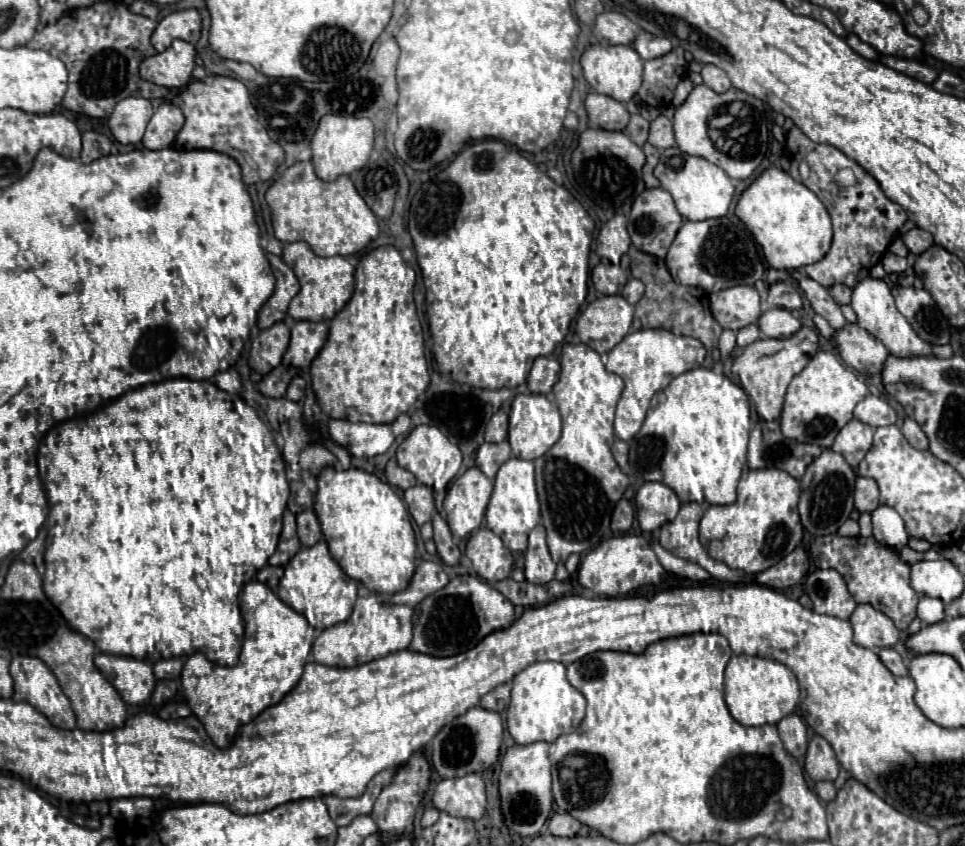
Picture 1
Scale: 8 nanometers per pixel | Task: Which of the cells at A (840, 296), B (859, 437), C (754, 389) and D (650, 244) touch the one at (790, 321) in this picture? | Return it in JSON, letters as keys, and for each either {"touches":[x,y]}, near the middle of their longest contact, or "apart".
{"A":"apart","B":"apart","C":{"touches":[782,337]},"D":"apart"}

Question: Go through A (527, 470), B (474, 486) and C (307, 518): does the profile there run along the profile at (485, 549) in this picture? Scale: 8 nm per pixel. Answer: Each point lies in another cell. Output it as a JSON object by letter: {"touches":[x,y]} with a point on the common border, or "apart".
{"A":{"touches":[500,539]},"B":{"touches":[474,530]},"C":"apart"}

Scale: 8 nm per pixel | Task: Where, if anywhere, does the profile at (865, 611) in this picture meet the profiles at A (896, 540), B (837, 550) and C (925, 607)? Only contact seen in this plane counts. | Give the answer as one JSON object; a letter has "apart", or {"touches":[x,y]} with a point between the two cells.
{"A":"apart","B":{"touches":[882,613]},"C":"apart"}

